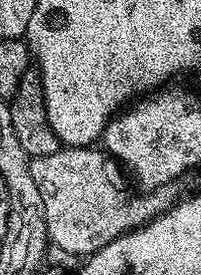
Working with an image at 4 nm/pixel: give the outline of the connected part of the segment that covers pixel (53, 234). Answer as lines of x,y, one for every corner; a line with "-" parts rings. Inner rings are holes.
96,146
85,148
61,147
55,154
35,156
31,159
29,170
32,179
39,189
40,199
44,205
44,216
47,239
66,254
85,258
102,249
126,232
134,231
142,224
153,220
166,211
178,198
173,185
165,185
159,189
139,193
140,196
130,196
122,190
118,179
124,176
124,170
119,162
105,149

